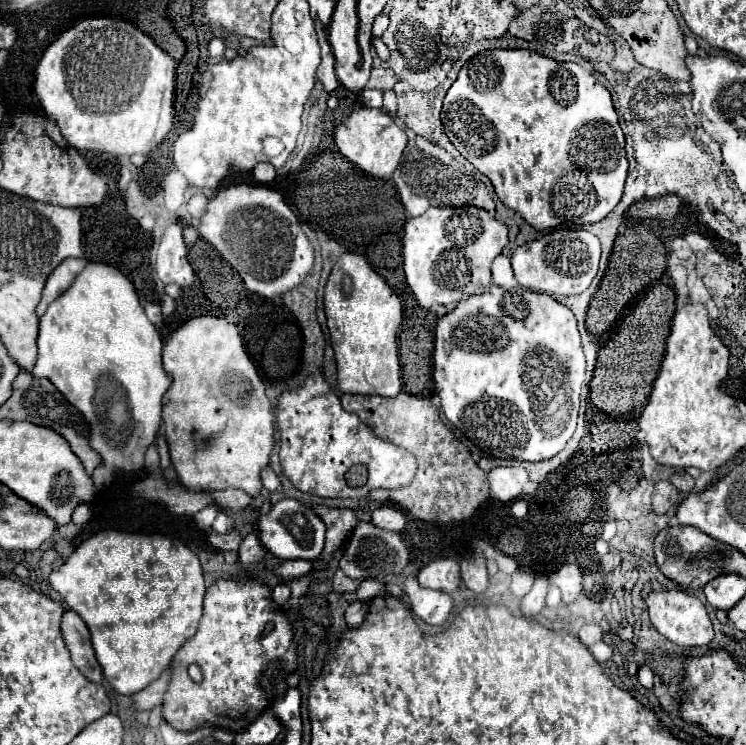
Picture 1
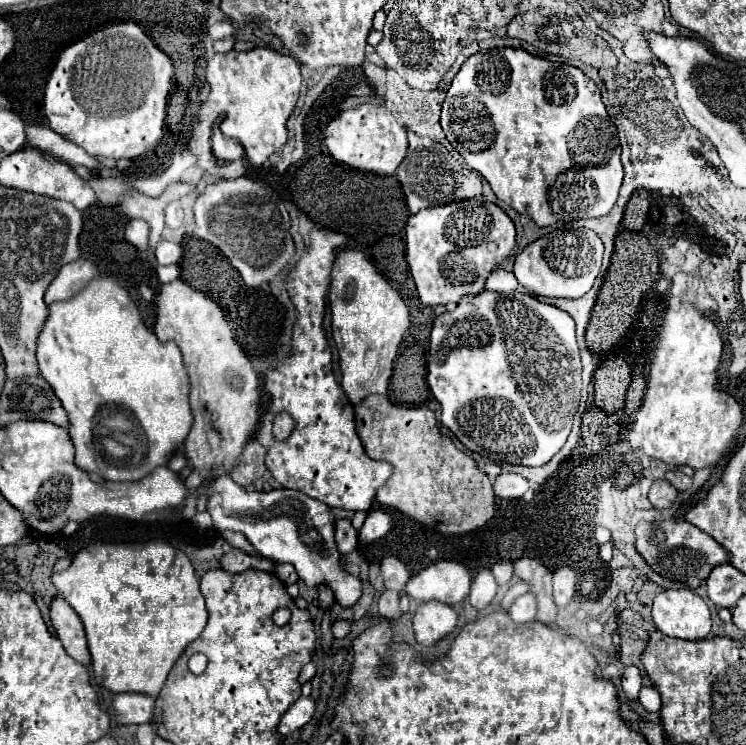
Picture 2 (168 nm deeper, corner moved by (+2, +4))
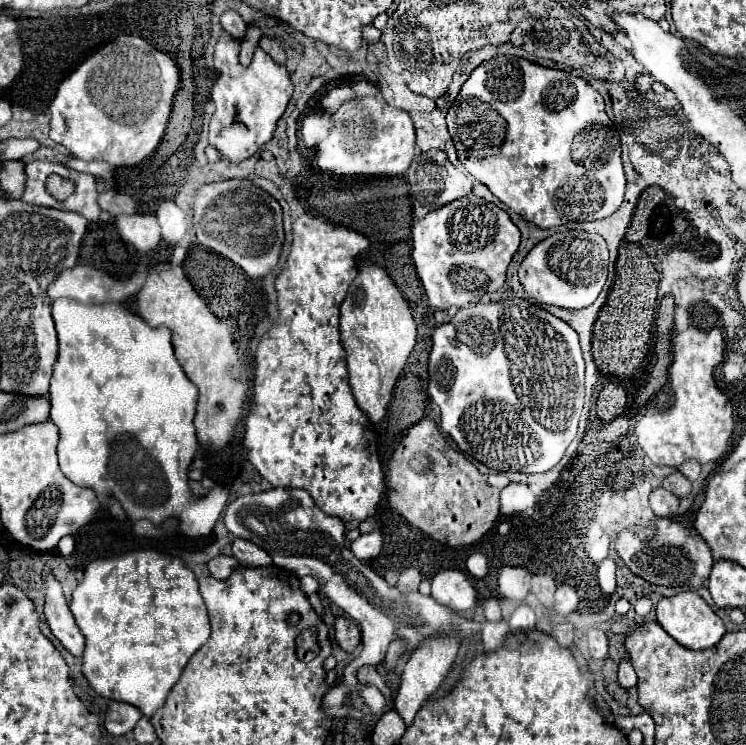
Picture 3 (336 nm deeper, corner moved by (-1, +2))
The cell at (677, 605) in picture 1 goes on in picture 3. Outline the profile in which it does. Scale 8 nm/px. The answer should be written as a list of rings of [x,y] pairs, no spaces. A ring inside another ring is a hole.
[[[681,592],[671,598],[661,598],[657,604],[657,622],[669,636],[673,636],[681,646],[689,650],[713,648],[727,632],[723,620],[709,608],[709,604],[697,592]]]

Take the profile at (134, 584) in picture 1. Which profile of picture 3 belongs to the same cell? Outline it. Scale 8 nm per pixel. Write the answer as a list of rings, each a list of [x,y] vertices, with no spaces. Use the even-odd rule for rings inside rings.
[[[133,550],[91,561],[85,568],[83,582],[73,592],[71,612],[85,636],[81,672],[89,686],[105,698],[133,704],[147,718],[165,704],[167,694],[179,680],[189,658],[209,640],[211,632],[193,572],[179,558],[157,550]]]

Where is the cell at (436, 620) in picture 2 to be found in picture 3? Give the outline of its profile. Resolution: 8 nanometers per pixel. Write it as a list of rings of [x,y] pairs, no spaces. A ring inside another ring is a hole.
[[[435,636],[435,640],[425,640],[407,660],[403,676],[401,676],[401,686],[395,698],[395,708],[401,714],[401,718],[405,720],[405,724],[409,726],[417,714],[417,710],[421,708],[421,704],[443,684],[447,672],[451,670],[455,656],[457,656],[457,648],[459,648],[459,638],[457,636]]]

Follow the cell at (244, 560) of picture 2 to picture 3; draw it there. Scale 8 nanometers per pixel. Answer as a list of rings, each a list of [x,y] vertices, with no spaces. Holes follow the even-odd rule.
[[[217,556],[217,558],[213,558],[207,566],[209,566],[209,572],[211,572],[213,578],[225,580],[225,578],[229,578],[231,572],[239,566],[239,562],[237,562],[233,556]]]

